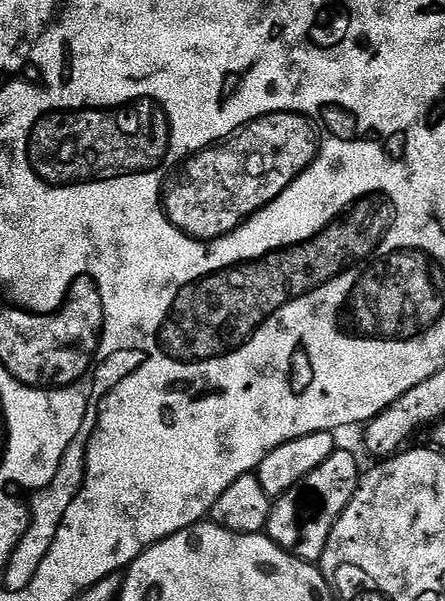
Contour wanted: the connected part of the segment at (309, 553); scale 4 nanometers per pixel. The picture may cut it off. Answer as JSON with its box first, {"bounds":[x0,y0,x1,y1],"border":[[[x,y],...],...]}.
{"bounds":[267,448,362,563],"border":[[[344,448],[334,450],[327,460],[323,460],[323,464],[319,464],[319,468],[315,468],[315,472],[303,476],[299,484],[272,503],[267,537],[299,560],[320,563],[327,540],[347,504],[351,504],[362,473],[362,467],[357,467],[357,458],[351,451]]]}

